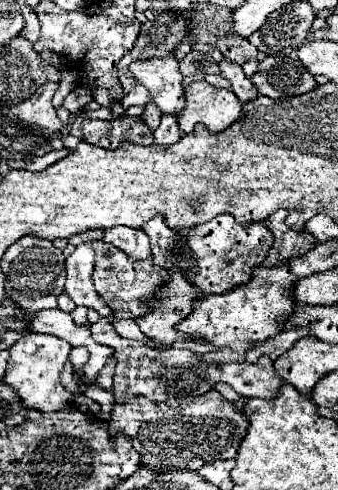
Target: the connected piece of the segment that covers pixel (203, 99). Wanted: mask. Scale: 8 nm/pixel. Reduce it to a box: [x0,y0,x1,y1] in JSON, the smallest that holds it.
[178,80,242,132]

